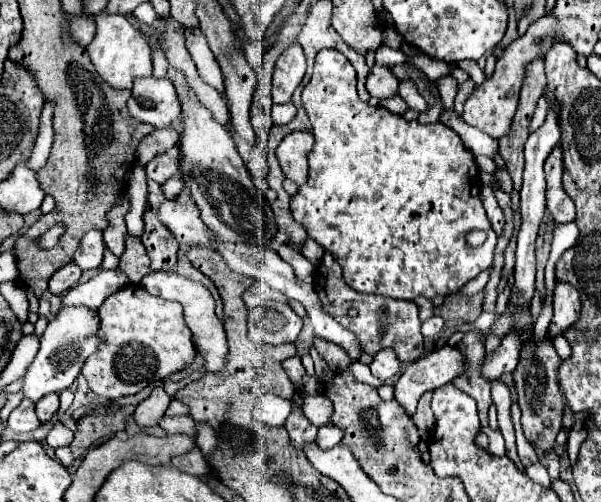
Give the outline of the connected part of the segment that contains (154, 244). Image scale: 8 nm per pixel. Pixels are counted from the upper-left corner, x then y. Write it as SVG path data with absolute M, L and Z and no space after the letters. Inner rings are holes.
M148 181L148 207L146 207L146 213L144 213L146 227L144 227L142 243L146 247L150 261L152 261L152 265L150 265L152 271L170 271L176 265L176 259L178 259L178 243L176 243L174 235L170 233L170 229L158 219L158 209L164 201L166 201L166 197L162 193L162 187L156 181Z

